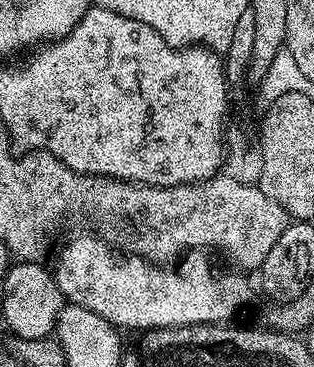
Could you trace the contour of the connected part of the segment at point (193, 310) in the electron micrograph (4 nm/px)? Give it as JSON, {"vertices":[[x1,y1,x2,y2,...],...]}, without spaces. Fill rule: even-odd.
{"vertices":[[77,235,62,249,57,257,55,278,64,298,69,303,99,313,99,317,111,321,118,329,134,327,137,333,144,333,152,331,155,327,217,325,222,321,232,320,229,318,253,299,253,287,245,280,248,278,236,270,220,275,213,268,212,261,205,256,208,254,204,250,192,250,176,264,177,271,169,271,173,269,153,264,148,259,142,259,140,255,122,253,110,246,104,238,93,235]]}

